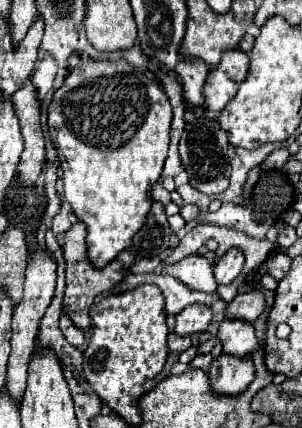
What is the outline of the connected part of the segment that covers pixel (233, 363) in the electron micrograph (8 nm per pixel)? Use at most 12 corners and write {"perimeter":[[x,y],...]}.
{"perimeter":[[221,353],[209,367],[211,391],[241,395],[255,377],[251,355]]}

